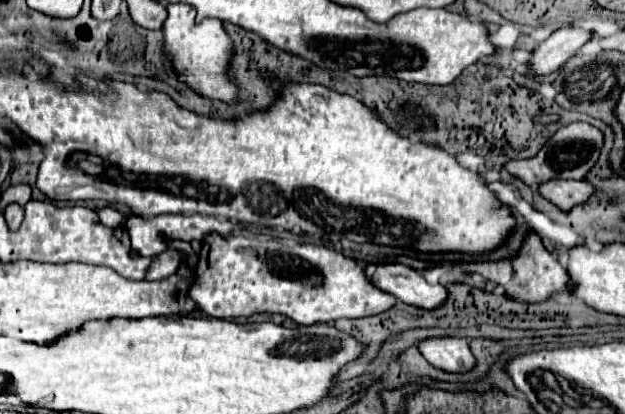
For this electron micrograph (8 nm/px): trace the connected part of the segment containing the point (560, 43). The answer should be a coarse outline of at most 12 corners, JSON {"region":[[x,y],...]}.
{"region":[[569,26],[533,50],[529,74],[551,74],[585,42],[591,30]]}

